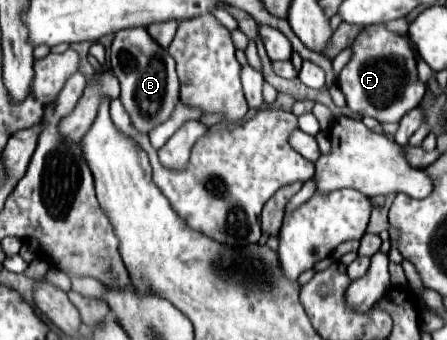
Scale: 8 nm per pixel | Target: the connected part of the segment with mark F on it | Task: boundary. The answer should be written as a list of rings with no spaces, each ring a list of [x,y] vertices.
[[[372,24],[358,34],[352,44],[350,60],[338,76],[338,88],[354,114],[376,118],[380,124],[400,122],[406,112],[420,104],[426,92],[426,84],[418,78],[416,60],[408,40],[402,34],[390,32],[384,24]]]

